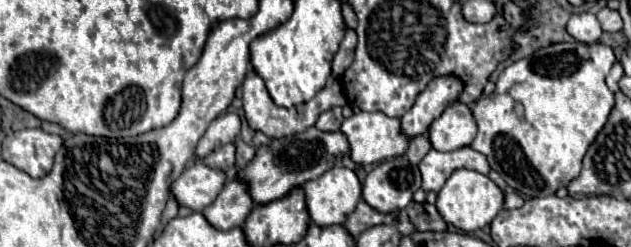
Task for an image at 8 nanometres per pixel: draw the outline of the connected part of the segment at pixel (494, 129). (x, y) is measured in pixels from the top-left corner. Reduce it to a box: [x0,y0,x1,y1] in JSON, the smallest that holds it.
[471,41,615,197]

